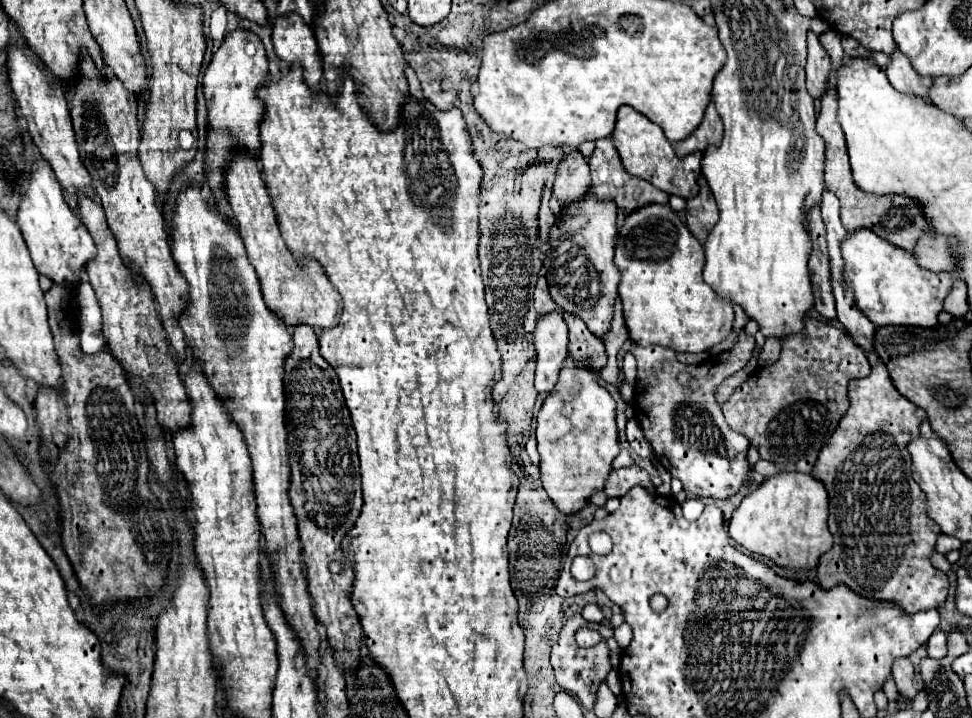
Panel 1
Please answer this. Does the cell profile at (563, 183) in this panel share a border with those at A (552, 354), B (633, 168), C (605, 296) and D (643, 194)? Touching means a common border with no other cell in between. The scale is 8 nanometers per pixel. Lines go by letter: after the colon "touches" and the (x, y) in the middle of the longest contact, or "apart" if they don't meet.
A: apart
B: apart
C: touches (578, 201)
D: touches (589, 174)

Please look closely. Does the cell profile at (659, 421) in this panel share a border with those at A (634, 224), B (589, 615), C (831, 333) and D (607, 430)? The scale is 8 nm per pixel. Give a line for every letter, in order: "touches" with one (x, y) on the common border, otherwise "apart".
A: touches (655, 344)
B: apart
C: touches (732, 428)
D: apart

